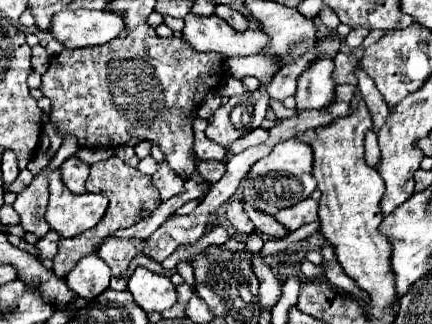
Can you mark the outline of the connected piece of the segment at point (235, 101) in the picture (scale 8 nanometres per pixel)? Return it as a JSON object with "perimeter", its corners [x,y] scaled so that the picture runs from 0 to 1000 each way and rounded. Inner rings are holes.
{"perimeter":[[[604,278],[535,296],[484,364],[484,389],[475,414],[493,438],[512,451],[530,451],[539,432],[604,389],[618,333],[623,333],[623,296],[609,290]]]}

